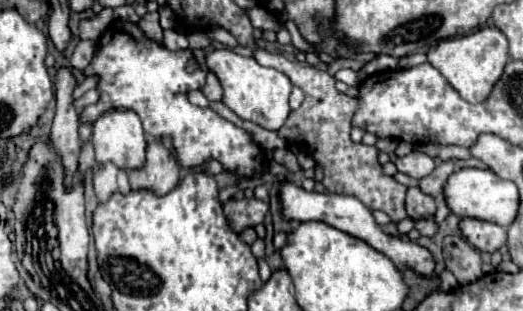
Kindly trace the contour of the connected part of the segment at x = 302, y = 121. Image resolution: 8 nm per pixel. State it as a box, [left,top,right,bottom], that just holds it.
[255,49,407,223]

